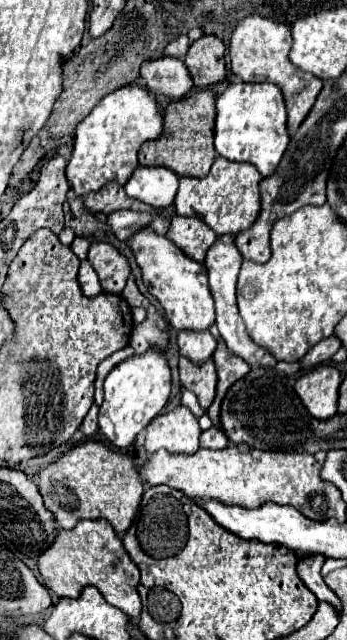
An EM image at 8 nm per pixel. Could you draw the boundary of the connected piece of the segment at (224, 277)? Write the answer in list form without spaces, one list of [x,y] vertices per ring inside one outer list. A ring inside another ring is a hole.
[[[221,235],[217,237],[217,241],[209,247],[207,251],[207,257],[205,257],[205,269],[209,273],[209,289],[213,293],[213,299],[215,299],[215,313],[217,313],[217,327],[219,327],[219,333],[223,337],[223,341],[227,343],[227,347],[237,353],[239,357],[243,357],[249,365],[263,365],[263,367],[275,367],[275,357],[259,347],[257,343],[253,343],[253,339],[249,337],[247,329],[245,329],[245,323],[239,315],[239,309],[237,309],[237,295],[235,295],[235,283],[237,283],[237,273],[239,273],[239,267],[243,263],[243,257],[237,253],[237,247],[235,247],[235,235]]]

